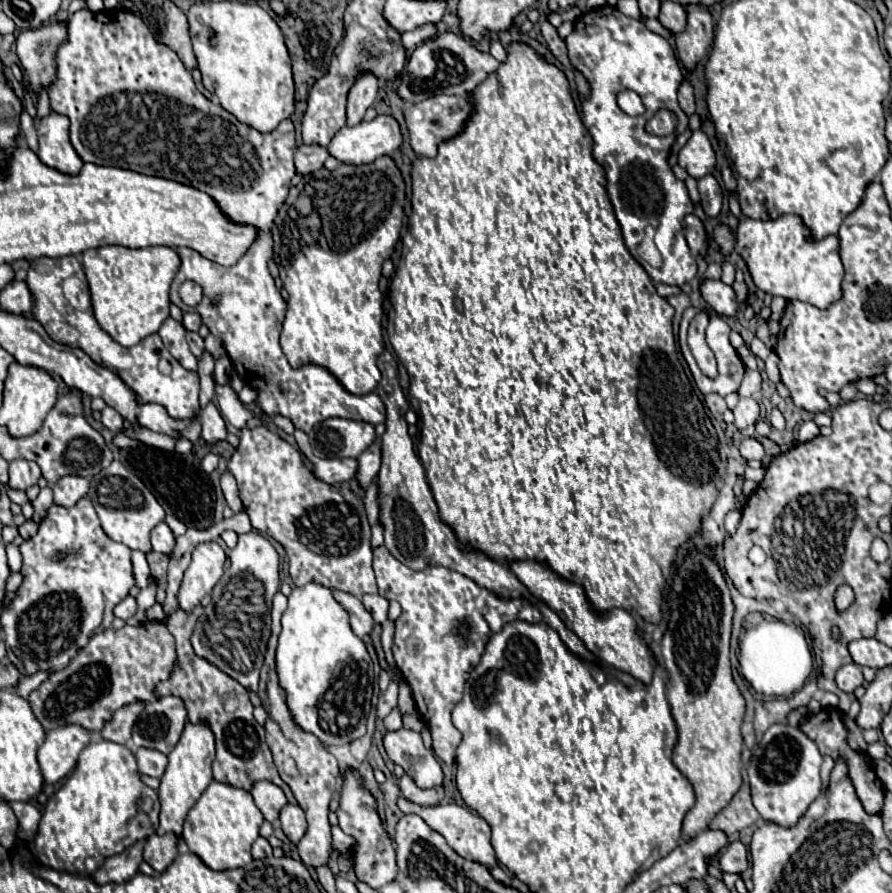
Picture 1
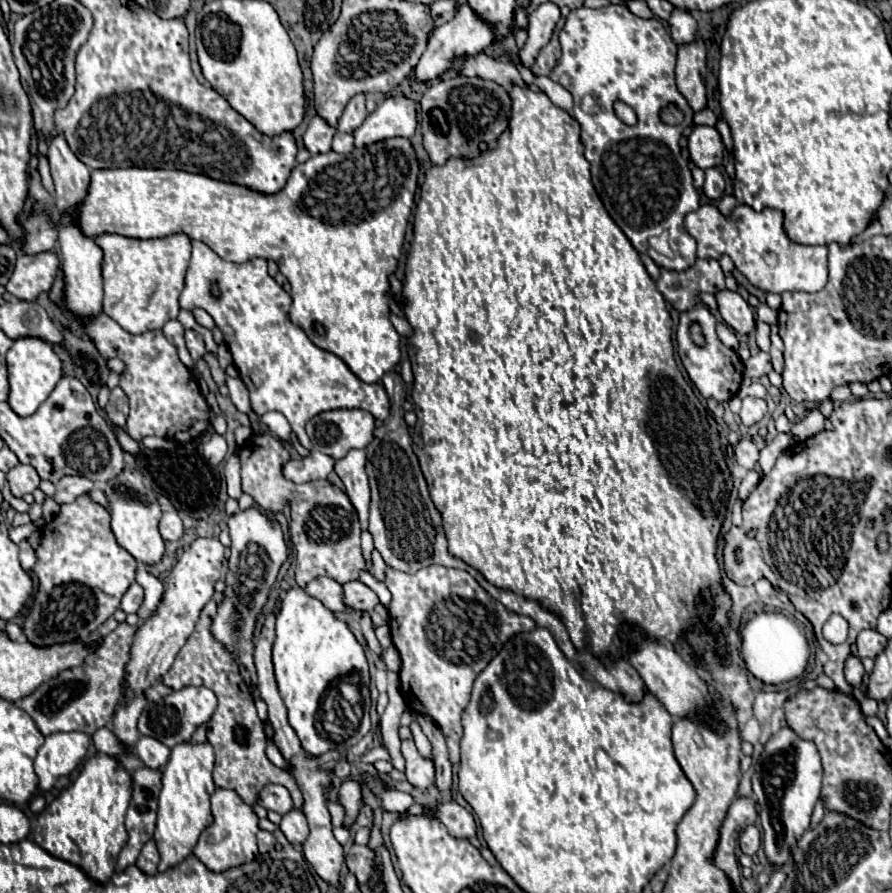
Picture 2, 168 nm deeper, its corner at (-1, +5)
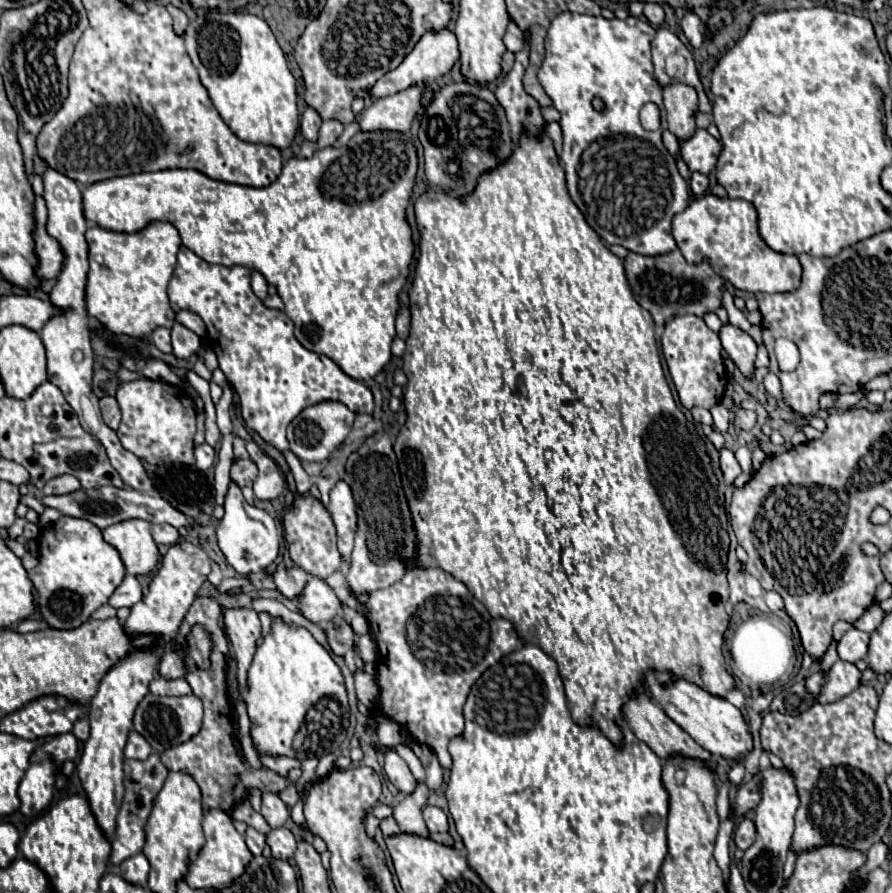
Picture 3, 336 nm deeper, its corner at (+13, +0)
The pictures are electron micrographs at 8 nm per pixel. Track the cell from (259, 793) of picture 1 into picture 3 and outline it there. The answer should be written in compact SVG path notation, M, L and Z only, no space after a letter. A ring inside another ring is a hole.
M262 794L262 816L272 828L280 828L288 820L290 812L288 806L280 800L280 796Z

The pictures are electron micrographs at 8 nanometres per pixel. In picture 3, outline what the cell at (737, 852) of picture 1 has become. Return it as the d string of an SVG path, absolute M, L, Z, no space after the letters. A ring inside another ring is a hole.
M742 818L742 820L738 822L736 830L734 830L734 842L736 842L736 848L740 848L740 850L748 850L748 848L752 846L754 838L756 838L756 830L754 830L752 820Z

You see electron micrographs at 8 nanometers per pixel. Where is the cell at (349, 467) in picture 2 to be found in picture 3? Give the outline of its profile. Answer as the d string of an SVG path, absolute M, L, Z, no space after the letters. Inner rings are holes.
M338 480L336 486L330 490L328 510L336 524L338 550L342 558L350 564L350 552L352 552L354 532L356 532L356 504L354 504L350 486L344 480Z

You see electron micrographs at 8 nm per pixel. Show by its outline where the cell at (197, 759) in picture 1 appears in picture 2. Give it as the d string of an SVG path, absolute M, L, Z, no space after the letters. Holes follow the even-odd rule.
M180 743L172 749L170 761L166 763L162 775L162 791L160 791L162 797L154 833L154 841L160 851L158 872L164 873L166 869L182 863L182 859L186 859L192 853L200 833L214 821L210 815L210 795L216 789L212 781L212 767L214 767L214 751L210 743L200 743L200 745Z

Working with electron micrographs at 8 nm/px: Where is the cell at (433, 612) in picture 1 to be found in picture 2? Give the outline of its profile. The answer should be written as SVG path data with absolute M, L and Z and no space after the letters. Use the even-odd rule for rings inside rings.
M430 565L414 575L400 573L394 569L386 569L386 587L392 593L392 601L388 605L390 611L390 633L392 643L400 653L402 669L400 669L400 685L404 691L404 697L408 705L414 709L414 713L432 717L448 743L450 761L452 765L460 763L460 739L462 739L462 713L470 701L472 683L476 675L494 659L498 653L498 647L504 647L504 643L522 631L532 631L536 623L530 617L518 615L508 611L502 603L498 603L494 597L486 593L486 589L468 573L462 569L442 567L442 565ZM468 661L476 661L476 673L468 665Z

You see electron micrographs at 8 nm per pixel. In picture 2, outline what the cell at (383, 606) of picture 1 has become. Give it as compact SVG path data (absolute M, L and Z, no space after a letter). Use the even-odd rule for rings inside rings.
M360 581L344 583L342 591L344 591L346 605L350 609L354 609L354 611L372 611L374 605L378 603L376 593L370 587L366 587L364 583L360 583Z

